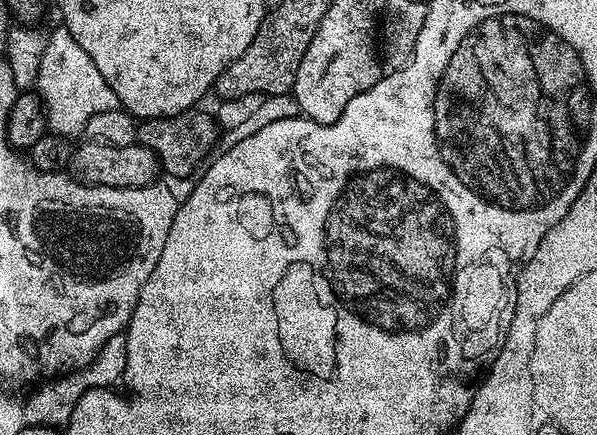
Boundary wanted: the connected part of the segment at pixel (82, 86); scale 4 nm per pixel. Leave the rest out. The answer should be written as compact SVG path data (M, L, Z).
M57 26L53 33L48 33L43 50L43 62L39 62L39 78L36 91L45 104L47 124L58 136L66 138L80 137L85 131L87 122L103 110L115 110L119 101L115 90L107 86L103 74L95 70L95 62L87 55L87 50L71 38L64 26Z

